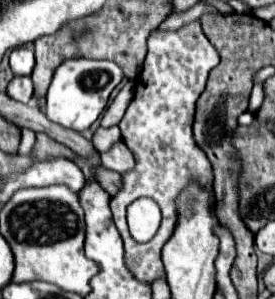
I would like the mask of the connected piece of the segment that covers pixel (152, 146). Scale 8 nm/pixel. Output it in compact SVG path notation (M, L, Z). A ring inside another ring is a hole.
M191 21L177 31L155 29L149 33L147 57L135 83L135 97L119 123L121 139L133 151L135 167L129 173L121 175L121 189L117 191L117 195L111 197L113 219L125 243L125 263L139 281L153 283L155 279L165 279L161 247L173 235L177 223L175 197L179 197L185 185L193 181L203 185L205 189L213 187L213 169L205 153L197 147L191 125L195 115L195 103L205 89L209 71L217 63L219 55L205 37L199 21ZM139 197L151 197L163 213L157 235L147 243L137 243L131 239L125 219L127 205Z

